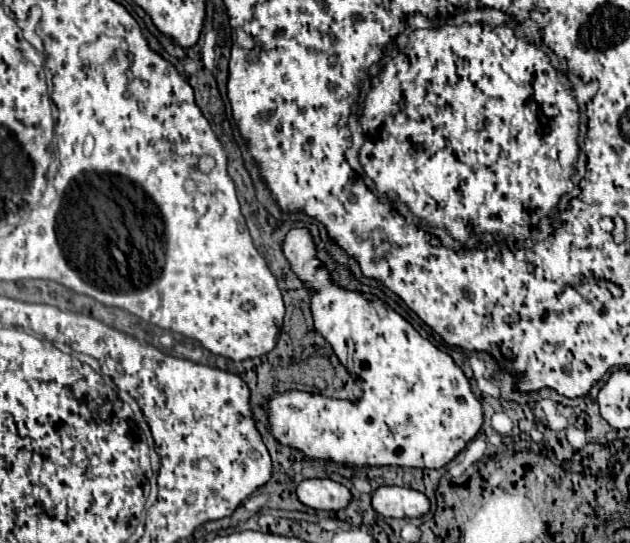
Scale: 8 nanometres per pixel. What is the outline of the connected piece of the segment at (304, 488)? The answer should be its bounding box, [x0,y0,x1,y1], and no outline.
[297,479,351,511]

